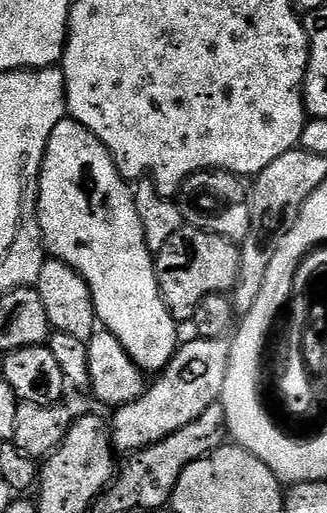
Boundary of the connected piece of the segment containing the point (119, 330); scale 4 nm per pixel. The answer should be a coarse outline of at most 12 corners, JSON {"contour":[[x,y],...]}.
{"contour":[[55,126],[45,251],[85,279],[143,373],[178,350],[130,181],[91,130]]}

